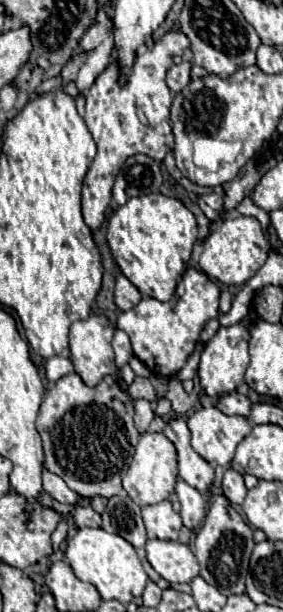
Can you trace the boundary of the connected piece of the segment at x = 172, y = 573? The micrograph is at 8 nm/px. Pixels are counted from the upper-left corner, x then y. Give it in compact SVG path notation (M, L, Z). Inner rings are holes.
M147 541L145 557L169 583L191 583L199 575L199 563L187 545L177 541Z

